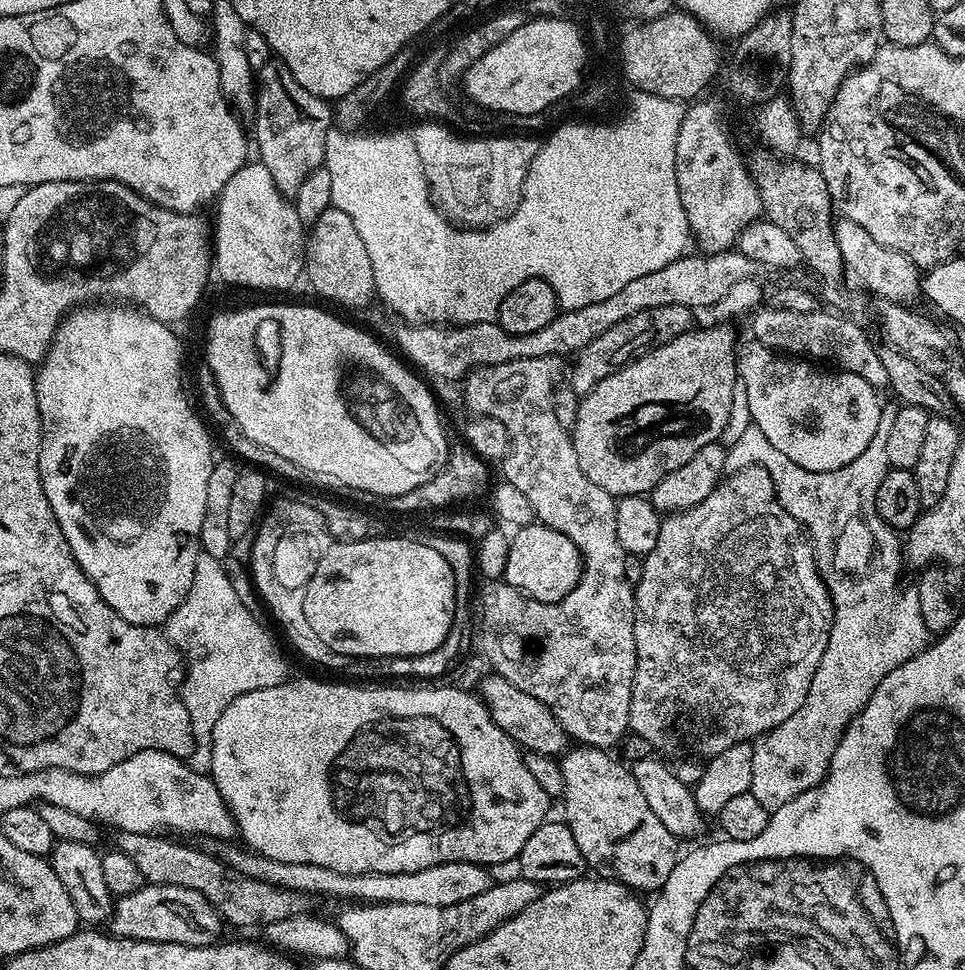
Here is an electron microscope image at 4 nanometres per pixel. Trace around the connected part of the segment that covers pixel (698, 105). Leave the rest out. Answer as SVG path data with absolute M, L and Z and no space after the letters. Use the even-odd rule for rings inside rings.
M697 99L689 103L684 110L682 126L678 130L676 147L676 177L678 194L682 198L682 210L688 215L689 233L700 243L699 251L704 254L729 251L737 243L740 232L748 224L761 219L764 207L760 191L748 171L745 157L740 157L728 128L723 124L724 112L712 100Z

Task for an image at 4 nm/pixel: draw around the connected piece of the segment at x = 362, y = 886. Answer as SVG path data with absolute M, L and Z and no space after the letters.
M228 848L222 852L222 859L234 870L295 892L305 892L311 897L334 896L340 902L363 902L365 904L413 904L414 906L454 906L482 894L494 883L489 869L482 864L470 862L446 862L430 866L426 870L414 870L402 874L338 874L336 870L326 870L324 866L310 866L308 862L274 862L274 858L259 856L257 852L243 850L235 852Z

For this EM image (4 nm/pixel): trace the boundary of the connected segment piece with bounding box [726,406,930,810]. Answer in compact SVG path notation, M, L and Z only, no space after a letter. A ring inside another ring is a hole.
M888 406L881 407L880 421L878 422L878 430L874 434L874 438L870 442L870 446L866 446L866 450L862 450L862 454L858 454L858 458L854 458L854 462L850 462L846 466L842 466L838 470L830 470L829 472L811 472L805 468L800 468L796 464L788 463L786 454L782 454L782 450L774 450L774 446L770 446L770 441L766 439L766 434L762 434L762 430L758 430L758 426L752 423L746 430L742 438L738 442L734 442L732 447L728 448L728 457L726 458L726 469L735 470L737 468L745 468L746 466L754 466L760 464L764 468L771 470L773 473L780 472L779 479L784 480L812 480L812 509L809 510L807 527L810 529L810 539L812 542L812 550L816 554L816 569L820 572L820 577L823 578L828 592L832 596L832 609L836 616L832 620L832 629L830 630L830 638L826 650L822 654L822 662L818 662L818 670L814 674L814 678L810 682L810 690L806 694L806 698L802 702L802 706L798 706L798 710L794 714L790 714L790 718L786 718L786 722L782 722L782 726L778 726L774 730L765 732L759 737L758 743L754 747L754 767L750 773L750 791L753 796L762 802L762 806L769 810L775 810L786 806L786 802L790 802L794 798L798 798L798 794L802 794L806 790L810 790L814 786L818 786L824 781L828 775L828 767L834 758L834 750L838 750L840 739L843 738L848 724L857 714L866 706L866 702L870 702L870 694L874 694L874 690L878 690L878 682L882 682L882 678L886 678L886 674L890 674L890 670L898 670L898 666L902 666L902 662L910 662L910 658L914 658L920 652L924 651L930 643L930 633L926 622L922 622L922 610L918 606L918 594L915 587L899 588L896 583L900 580L900 560L902 564L902 540L898 537L897 529L886 524L884 520L876 513L876 499L878 498L878 486L882 486L882 478L886 478L889 465L886 458L886 438L889 437L890 426L893 425L897 409Z

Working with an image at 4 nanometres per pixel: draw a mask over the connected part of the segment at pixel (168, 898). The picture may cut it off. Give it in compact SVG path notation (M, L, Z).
M144 884L138 891L119 897L108 923L111 933L126 940L174 942L180 945L206 945L219 936L222 921L216 908L196 890L180 886Z

